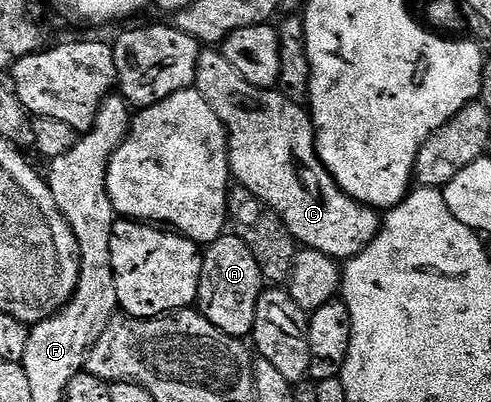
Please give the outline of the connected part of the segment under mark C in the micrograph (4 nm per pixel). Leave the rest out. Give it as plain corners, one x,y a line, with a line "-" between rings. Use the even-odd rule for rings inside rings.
219,50
200,51
193,87
203,95
205,102
209,102
209,106
213,106
213,114
221,118
227,131
227,157
231,175
238,187
257,194
261,202
277,210
285,226
289,226
295,241
303,248
312,248
334,260
346,262
361,254
361,250
373,242
379,233
380,213
365,204
358,204
349,198
349,194
345,194
345,190
341,190
341,186
337,186
321,162
319,151
315,149
315,125
311,123
308,109
304,105
289,102
289,98
282,96
278,90
258,88
245,82
245,78
241,78
241,74
237,74
237,70
225,62

